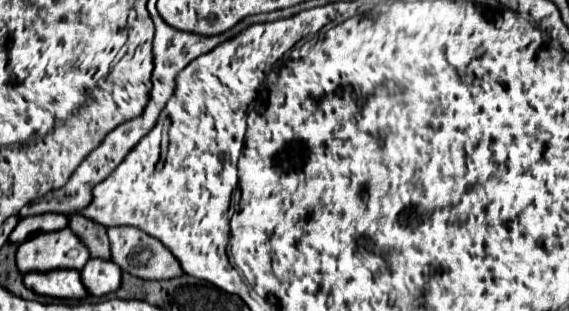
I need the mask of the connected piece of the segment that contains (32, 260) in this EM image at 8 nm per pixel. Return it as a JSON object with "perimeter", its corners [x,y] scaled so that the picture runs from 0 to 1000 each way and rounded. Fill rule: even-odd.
{"perimeter":[[[111,733],[111,740],[97,740],[97,746],[72,746],[51,772],[44,772],[40,785],[33,785],[30,797],[30,862],[44,881],[51,868],[97,868],[97,862],[128,862],[128,868],[142,868],[149,855],[149,842],[156,836],[156,804],[149,797],[149,785],[135,765],[132,746],[125,746],[125,733]],[[125,797],[139,804],[135,830],[121,830],[118,810]]]}

